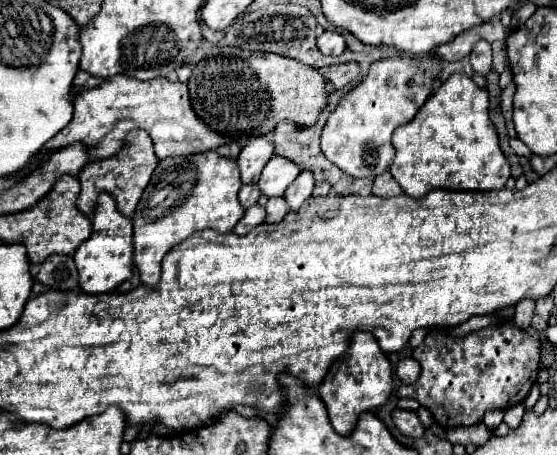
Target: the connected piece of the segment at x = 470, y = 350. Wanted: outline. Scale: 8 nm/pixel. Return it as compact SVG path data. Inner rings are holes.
M511 321L497 325L497 327L479 329L471 335L467 335L465 339L451 339L451 337L441 335L439 331L431 331L425 339L423 349L421 349L421 345L413 349L413 359L421 365L419 379L411 385L401 385L397 389L397 395L417 399L421 405L425 405L433 413L435 421L443 429L451 429L451 427L459 427L459 425L475 425L475 423L483 421L485 411L509 409L513 405L523 403L531 385L537 379L539 355L541 355L541 341L537 337L531 337L525 331L513 327Z

